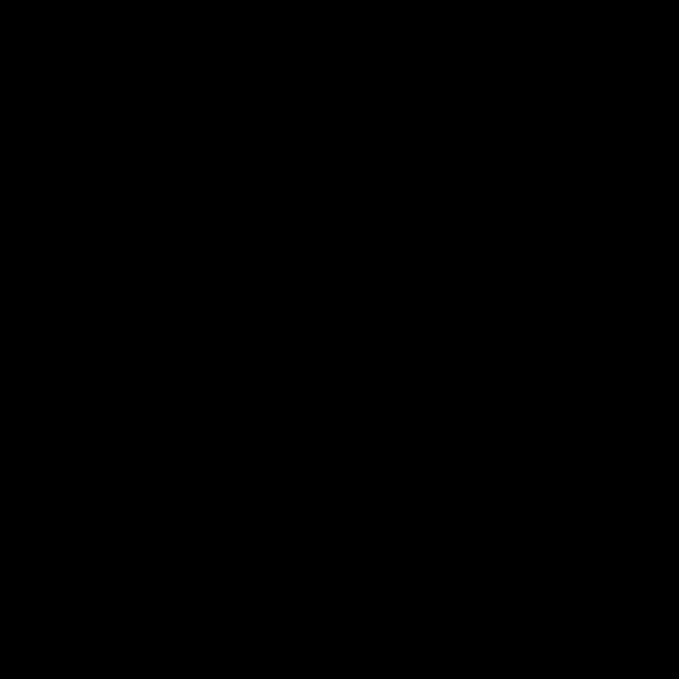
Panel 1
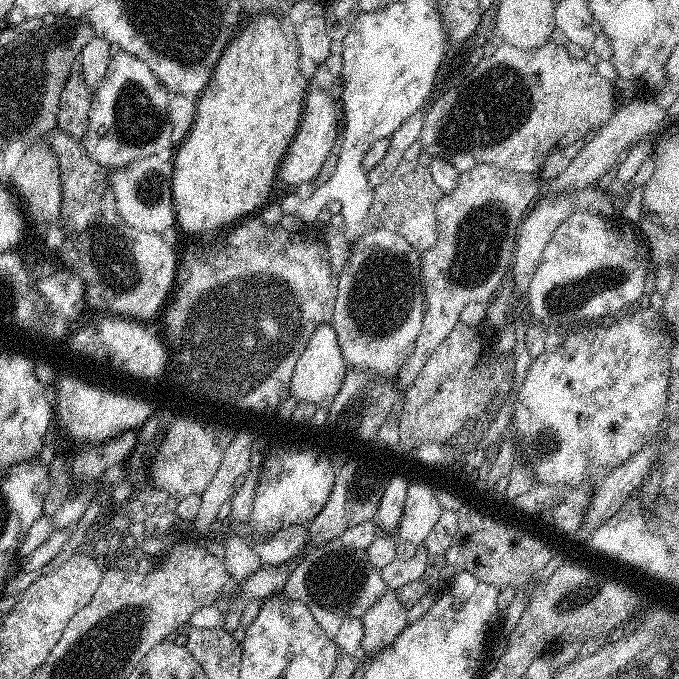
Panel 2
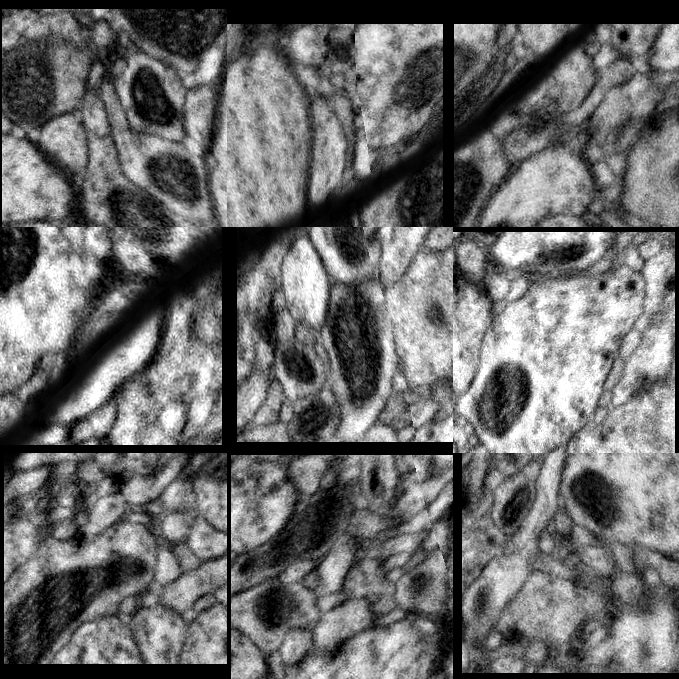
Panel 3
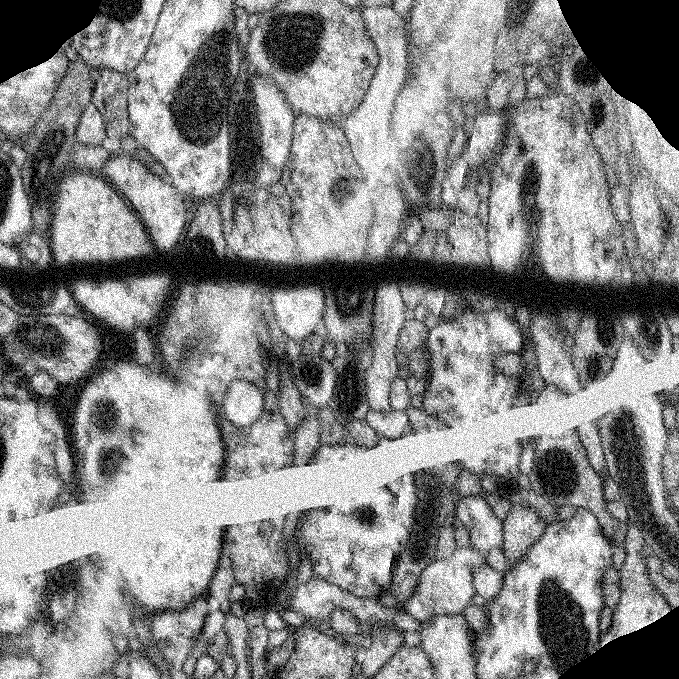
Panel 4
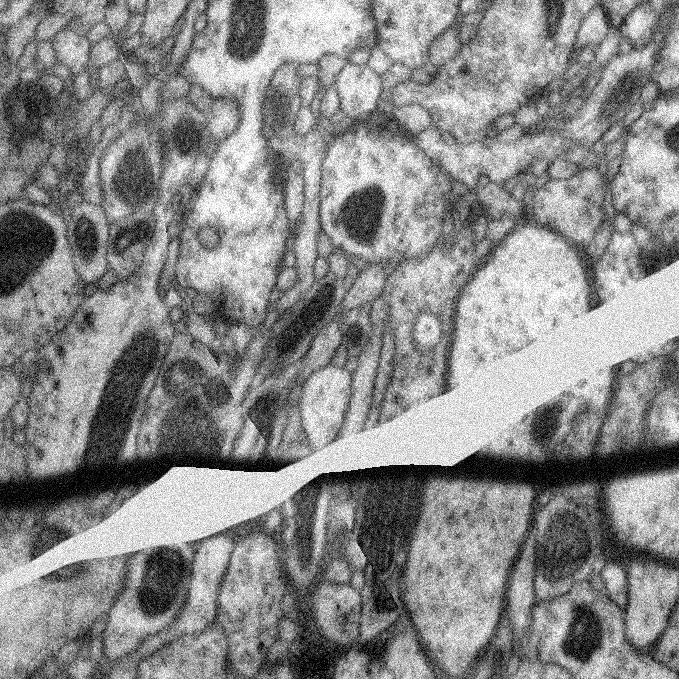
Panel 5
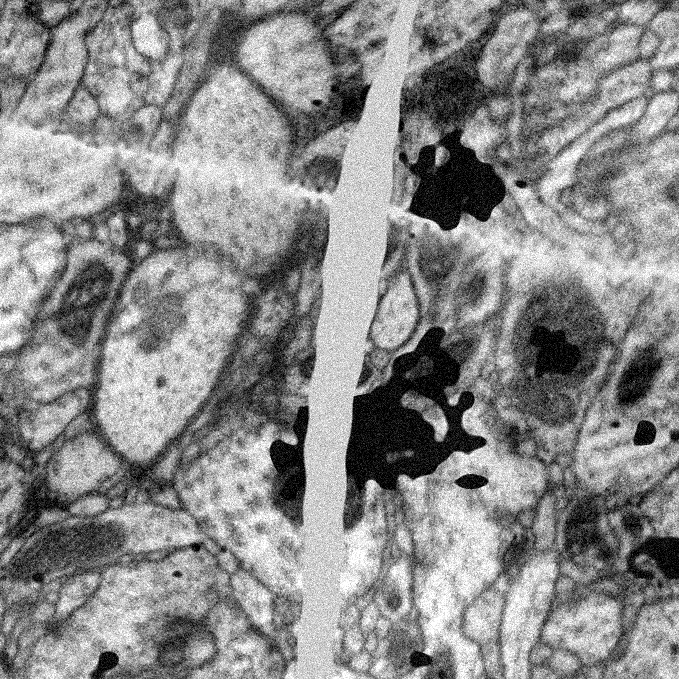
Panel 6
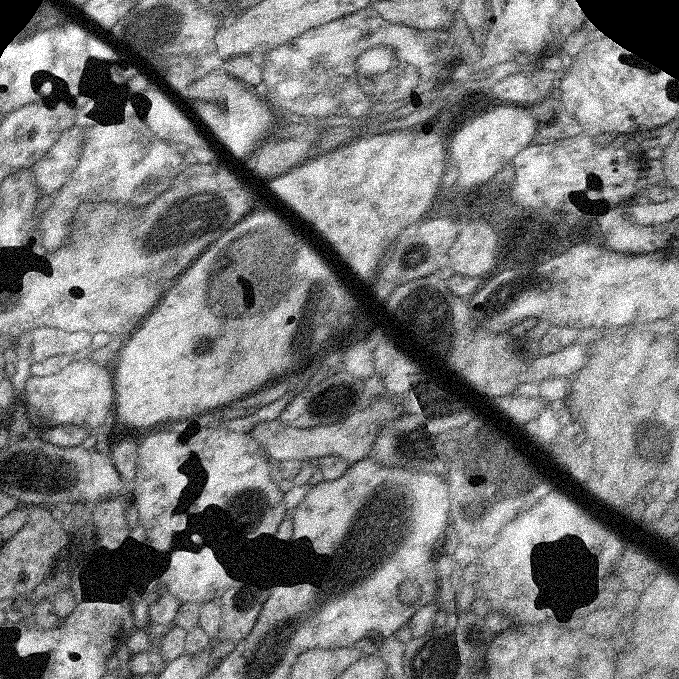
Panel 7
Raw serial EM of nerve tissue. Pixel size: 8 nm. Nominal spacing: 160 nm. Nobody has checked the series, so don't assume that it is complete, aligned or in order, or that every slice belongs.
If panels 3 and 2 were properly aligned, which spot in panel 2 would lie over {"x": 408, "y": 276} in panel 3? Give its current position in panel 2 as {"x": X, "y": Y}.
{"x": 444, "y": 344}

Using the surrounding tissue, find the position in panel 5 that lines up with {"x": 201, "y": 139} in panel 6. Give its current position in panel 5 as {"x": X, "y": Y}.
{"x": 476, "y": 578}

